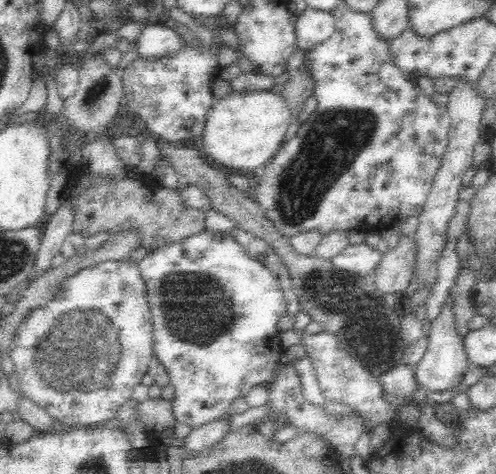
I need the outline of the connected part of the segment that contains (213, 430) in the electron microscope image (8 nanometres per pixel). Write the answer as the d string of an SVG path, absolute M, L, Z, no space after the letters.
M226 413L206 424L194 427L183 440L183 448L192 454L212 446L230 432L230 426L232 426L232 418L230 418L230 414Z

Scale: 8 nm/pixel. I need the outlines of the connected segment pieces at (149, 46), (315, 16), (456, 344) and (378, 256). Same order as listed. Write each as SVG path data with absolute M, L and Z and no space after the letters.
M153 20L145 23L140 34L130 43L140 58L149 60L175 53L182 41L184 40L174 29Z
M307 6L296 19L296 48L302 52L312 50L331 38L335 28L335 20L330 12Z
M452 302L446 305L431 324L430 333L426 335L427 347L414 367L414 379L418 387L427 391L445 391L458 386L470 367L470 362L463 345L463 339L456 329Z
M366 243L350 245L331 259L337 270L344 270L364 278L371 278L379 266L384 252L371 248Z

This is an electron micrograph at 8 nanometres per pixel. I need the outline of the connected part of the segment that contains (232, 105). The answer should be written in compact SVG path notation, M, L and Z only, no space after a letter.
M271 90L233 92L216 101L212 108L206 114L206 126L199 149L210 160L226 168L241 170L242 173L252 171L258 174L274 158L293 120L286 99L281 93Z

